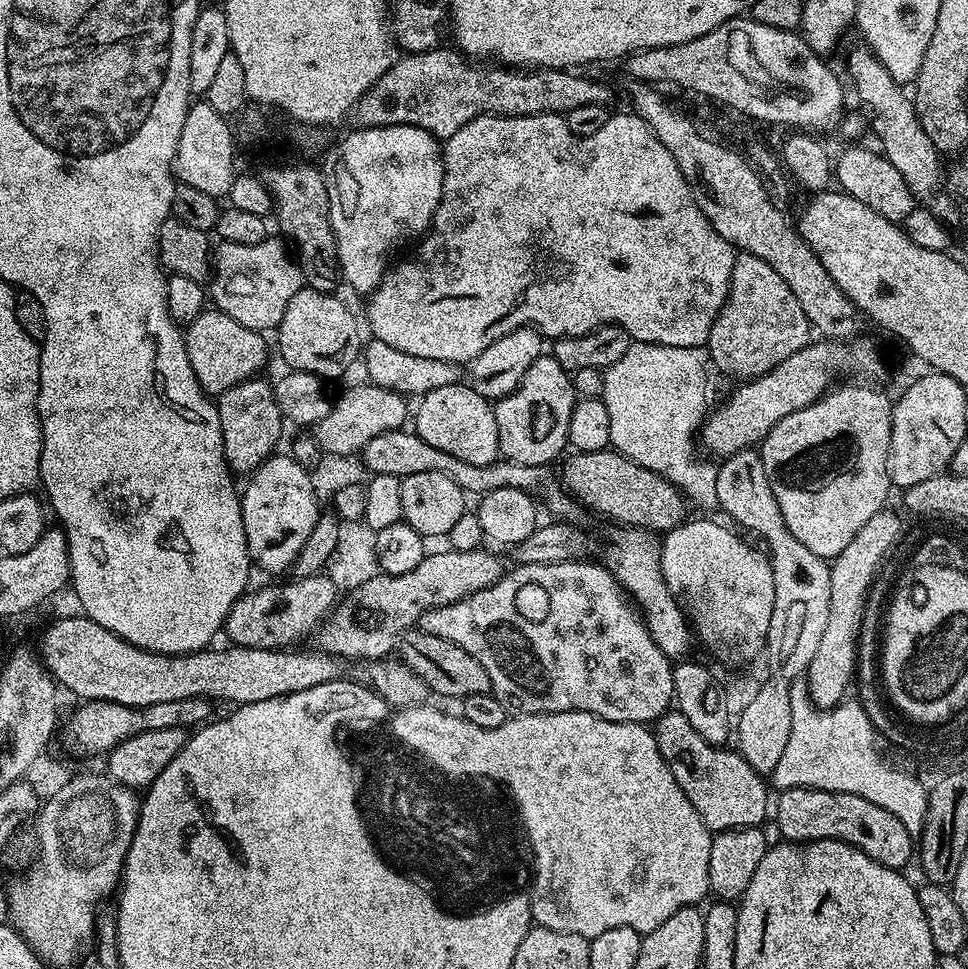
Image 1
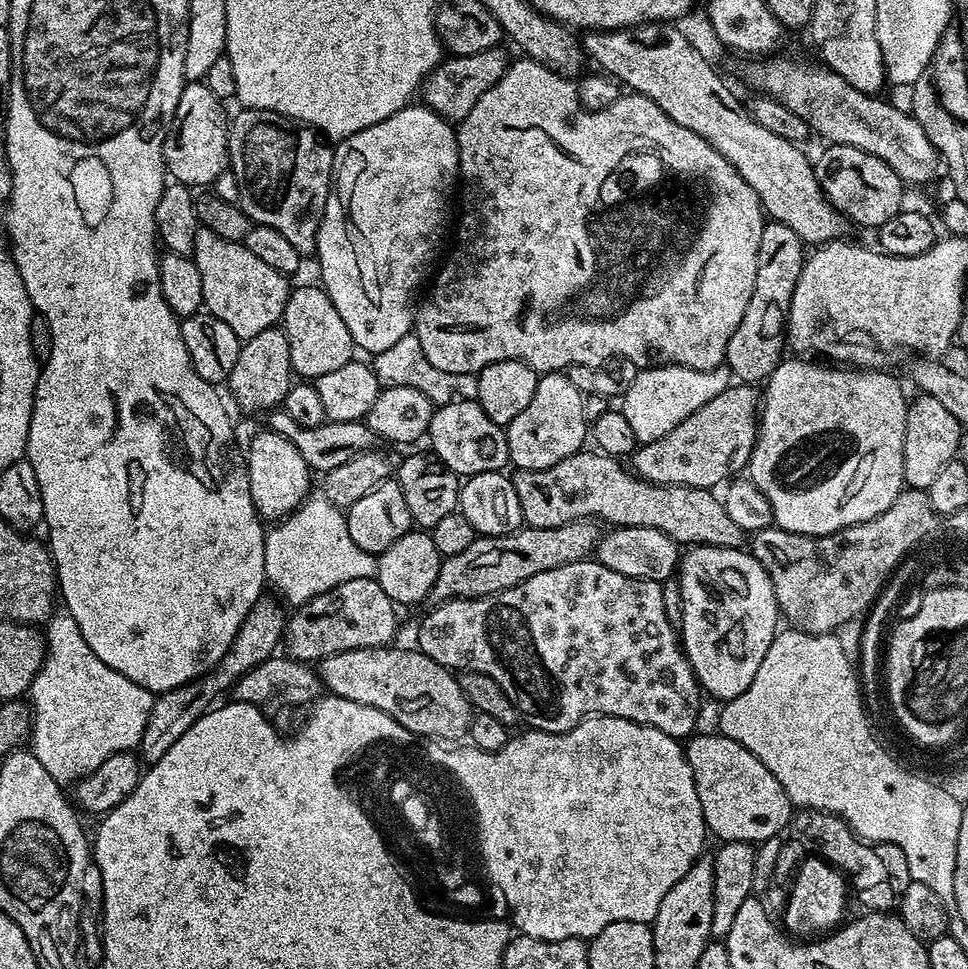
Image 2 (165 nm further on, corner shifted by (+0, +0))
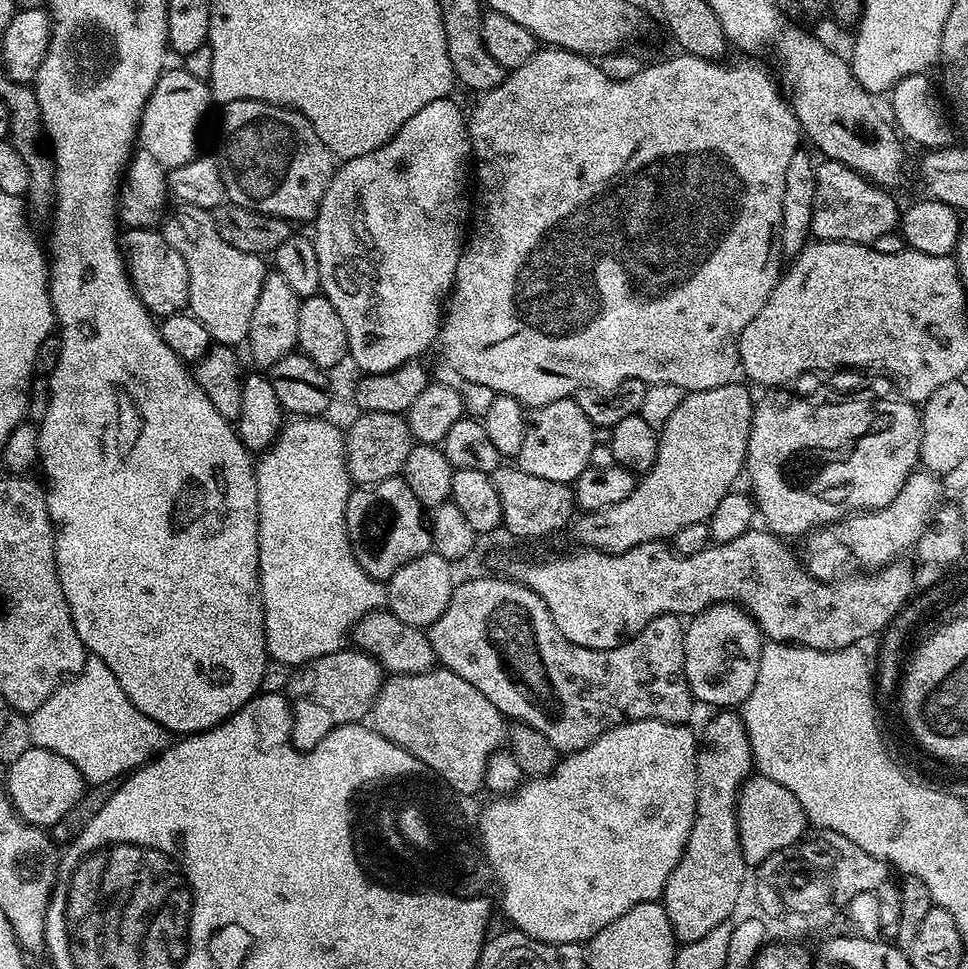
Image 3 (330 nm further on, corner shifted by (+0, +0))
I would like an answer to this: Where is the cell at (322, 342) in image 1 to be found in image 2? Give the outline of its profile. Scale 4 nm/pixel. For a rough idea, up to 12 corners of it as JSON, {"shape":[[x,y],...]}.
{"shape":[[323,287],[288,293],[282,327],[297,377],[346,366],[354,345]]}

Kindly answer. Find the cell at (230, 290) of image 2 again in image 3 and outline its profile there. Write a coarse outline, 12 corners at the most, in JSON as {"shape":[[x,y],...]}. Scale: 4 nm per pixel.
{"shape":[[212,212],[163,221],[188,267],[188,308],[217,345],[243,345],[265,261],[234,250]]}

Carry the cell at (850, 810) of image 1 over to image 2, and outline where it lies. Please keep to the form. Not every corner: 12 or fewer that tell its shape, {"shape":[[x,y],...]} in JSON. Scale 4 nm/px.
{"shape":[[793,811],[790,832],[868,892],[888,876],[881,849],[842,816]]}

